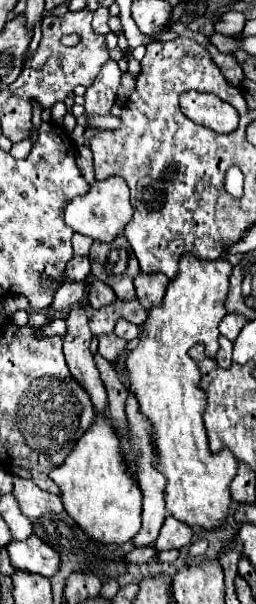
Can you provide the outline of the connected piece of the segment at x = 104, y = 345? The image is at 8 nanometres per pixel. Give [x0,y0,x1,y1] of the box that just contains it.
[97,334,127,360]

